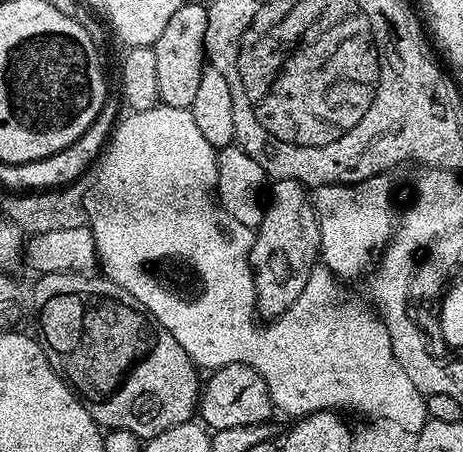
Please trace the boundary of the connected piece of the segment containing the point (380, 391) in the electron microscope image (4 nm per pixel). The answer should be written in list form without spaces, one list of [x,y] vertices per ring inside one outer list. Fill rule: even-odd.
[[[160,102],[149,110],[131,112],[118,121],[97,164],[101,178],[86,201],[87,219],[99,255],[97,264],[106,279],[129,290],[129,294],[145,306],[148,314],[165,326],[177,342],[181,342],[181,350],[185,350],[200,369],[214,370],[227,364],[244,364],[257,370],[257,374],[265,378],[265,386],[269,386],[272,405],[290,418],[308,416],[310,412],[356,408],[369,416],[367,418],[397,422],[403,430],[412,434],[422,430],[429,419],[427,397],[413,386],[401,362],[397,362],[393,342],[389,342],[389,330],[385,330],[383,321],[370,307],[362,308],[355,300],[342,304],[335,297],[337,278],[326,264],[316,263],[304,293],[297,298],[295,305],[272,319],[266,325],[268,328],[259,328],[250,264],[256,233],[249,226],[241,226],[237,218],[219,207],[213,195],[217,188],[218,165],[217,149],[205,142],[197,122],[193,122],[190,108]],[[168,253],[190,257],[201,269],[207,285],[202,300],[195,301],[193,305],[176,301],[152,280],[147,269],[152,257]]]

